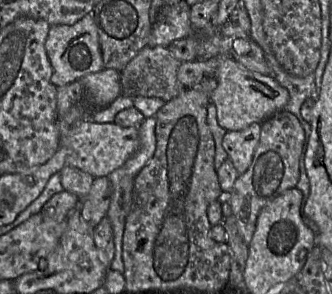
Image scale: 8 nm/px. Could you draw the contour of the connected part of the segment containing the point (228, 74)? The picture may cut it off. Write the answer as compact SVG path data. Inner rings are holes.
M219 53L208 59L196 59L194 61L183 61L177 70L177 79L185 88L191 88L199 83L202 78L212 76L217 80L217 87L211 93L210 102L217 111L218 124L227 131L240 131L253 123L262 123L275 113L284 110L289 101L289 92L282 87L272 76L262 75L251 71L241 63L235 61L229 53Z

